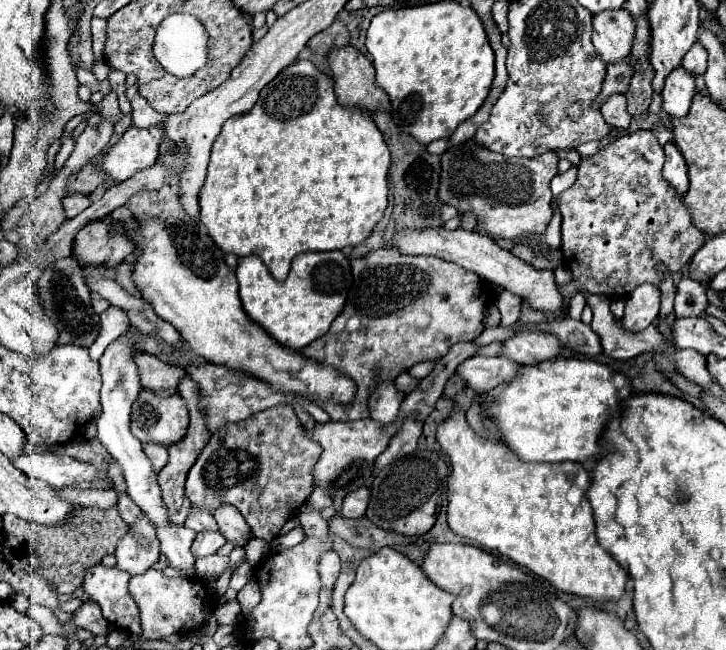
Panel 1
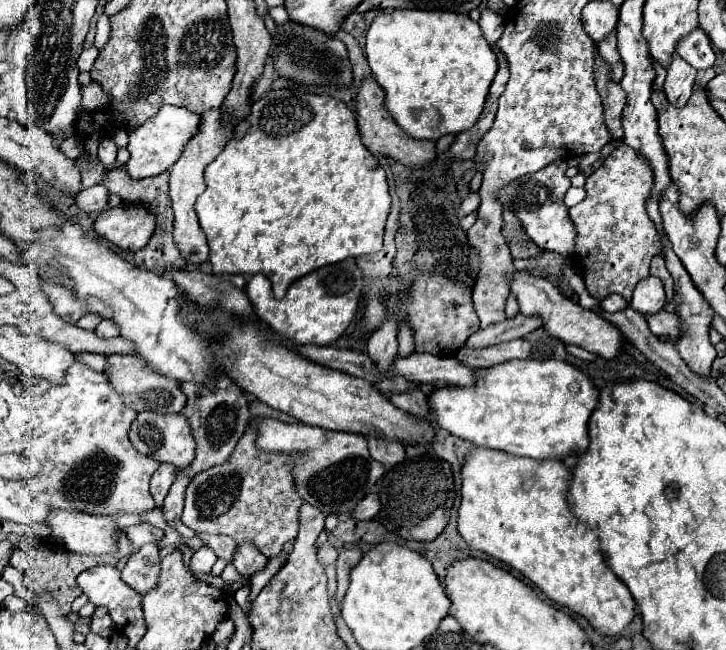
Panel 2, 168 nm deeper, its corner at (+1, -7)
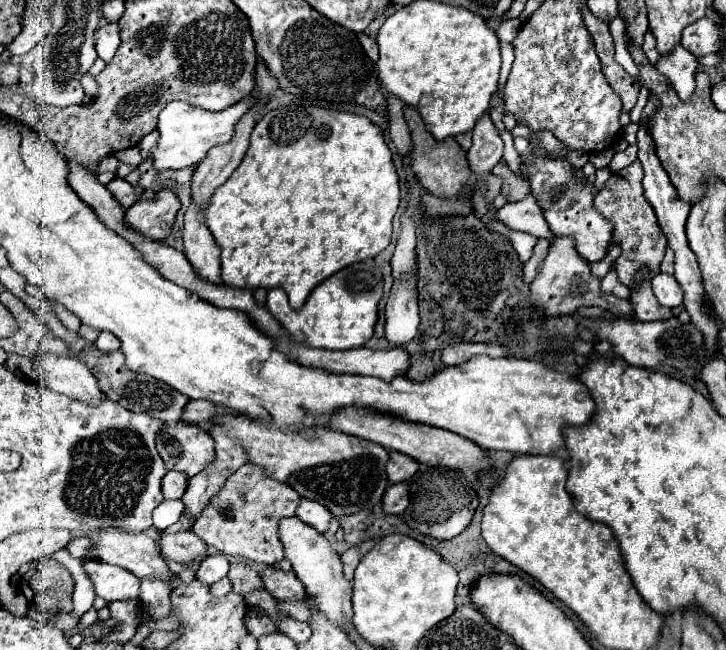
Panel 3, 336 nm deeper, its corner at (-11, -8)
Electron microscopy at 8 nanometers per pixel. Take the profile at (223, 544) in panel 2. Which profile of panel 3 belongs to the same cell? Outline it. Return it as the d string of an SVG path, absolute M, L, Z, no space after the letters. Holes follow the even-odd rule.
M232 565L230 567L230 583L232 583L232 591L238 595L248 595L252 591L264 589L264 583L260 581L258 573L252 567L246 565Z

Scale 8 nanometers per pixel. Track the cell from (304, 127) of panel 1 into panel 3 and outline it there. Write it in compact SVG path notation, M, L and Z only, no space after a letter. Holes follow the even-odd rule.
M274 109L268 111L254 127L252 137L250 137L250 147L246 151L244 161L240 163L240 167L236 169L236 173L232 173L230 181L224 183L220 189L216 189L216 193L210 199L210 205L206 209L206 225L216 241L216 245L220 247L220 267L222 267L222 281L230 287L236 289L274 289L274 287L282 287L290 299L292 309L300 309L304 305L304 301L308 299L308 295L312 293L312 289L316 285L320 285L324 279L328 279L330 275L334 275L336 271L364 261L368 257L376 257L380 251L384 251L390 243L390 235L392 235L392 217L396 213L400 205L400 185L398 185L398 175L392 163L392 153L388 149L388 145L384 143L382 137L382 129L378 125L374 125L368 117L362 115L354 115L354 113L342 113L342 111L326 111L326 109Z

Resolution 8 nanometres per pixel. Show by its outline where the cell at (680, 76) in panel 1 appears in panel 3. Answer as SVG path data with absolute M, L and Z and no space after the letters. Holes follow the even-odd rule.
M676 45L676 49L672 49L672 53L660 55L660 59L656 61L656 69L664 77L670 79L676 93L684 101L690 99L690 95L694 93L696 67L698 67L696 57L692 57L692 53L688 53L682 45Z

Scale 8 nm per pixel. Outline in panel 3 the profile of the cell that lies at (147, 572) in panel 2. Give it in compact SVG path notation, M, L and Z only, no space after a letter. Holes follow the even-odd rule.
M148 577L142 579L140 583L140 601L142 601L142 611L146 619L158 621L168 617L170 613L170 591L172 587L168 587L160 577Z

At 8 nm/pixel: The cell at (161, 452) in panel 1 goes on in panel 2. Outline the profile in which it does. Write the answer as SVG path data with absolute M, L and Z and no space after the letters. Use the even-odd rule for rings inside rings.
M160 464L158 470L152 474L152 480L150 480L150 494L152 498L156 500L156 508L162 506L162 500L164 496L168 494L172 482L174 482L174 470L170 464Z

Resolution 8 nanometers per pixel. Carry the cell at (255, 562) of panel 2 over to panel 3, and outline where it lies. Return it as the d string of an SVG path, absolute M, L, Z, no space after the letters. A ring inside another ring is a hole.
M266 569L262 575L262 581L264 581L264 587L274 597L278 597L278 601L298 603L298 601L304 601L306 597L304 585L298 581L298 577L292 571L284 573L278 569Z

